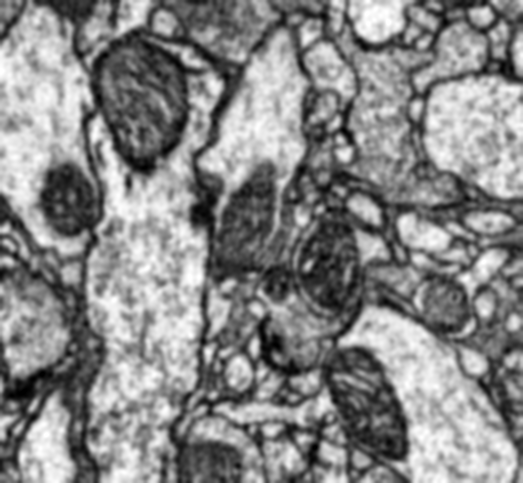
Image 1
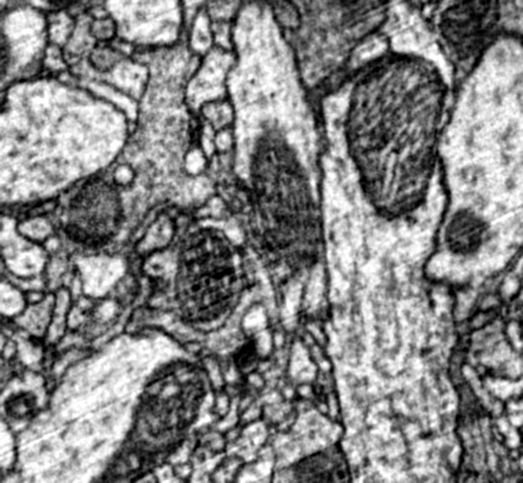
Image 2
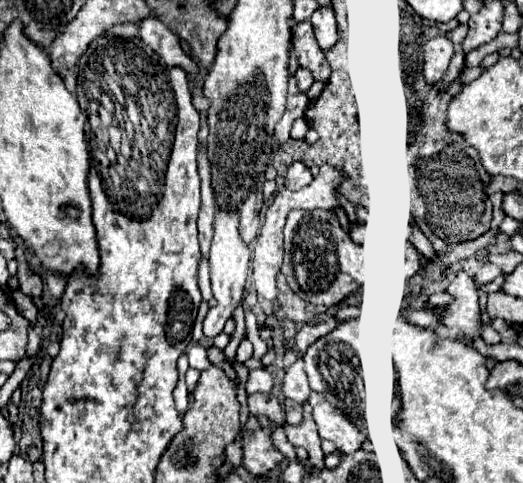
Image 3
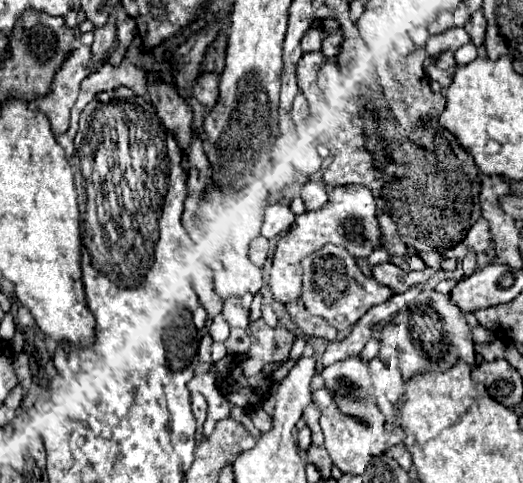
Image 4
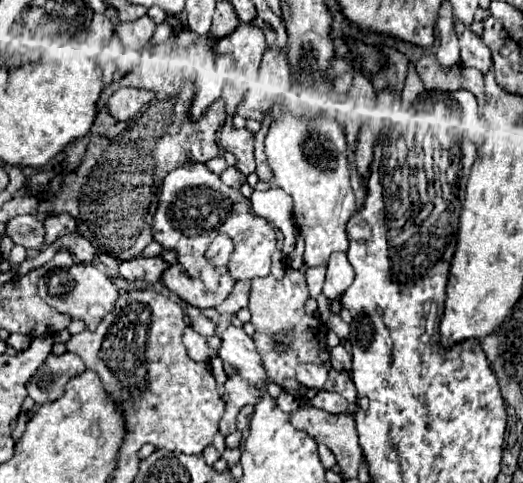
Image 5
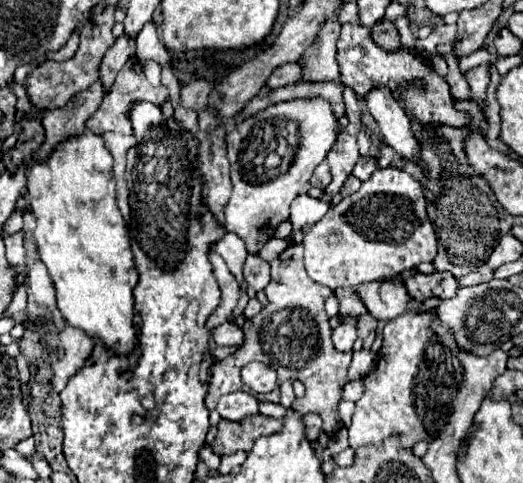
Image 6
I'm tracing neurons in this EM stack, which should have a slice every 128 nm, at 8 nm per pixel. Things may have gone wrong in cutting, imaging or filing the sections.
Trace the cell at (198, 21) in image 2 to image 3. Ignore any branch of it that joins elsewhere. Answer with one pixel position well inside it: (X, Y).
(324, 22)

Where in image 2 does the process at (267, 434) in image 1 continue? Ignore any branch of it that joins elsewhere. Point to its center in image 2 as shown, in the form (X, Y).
(246, 445)

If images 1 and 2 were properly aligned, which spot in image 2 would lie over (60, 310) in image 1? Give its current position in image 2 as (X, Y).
(476, 326)

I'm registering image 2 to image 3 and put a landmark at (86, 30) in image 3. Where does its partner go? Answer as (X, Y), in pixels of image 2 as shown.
(433, 60)

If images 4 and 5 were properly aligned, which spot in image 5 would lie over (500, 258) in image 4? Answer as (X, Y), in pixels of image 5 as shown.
(53, 255)

